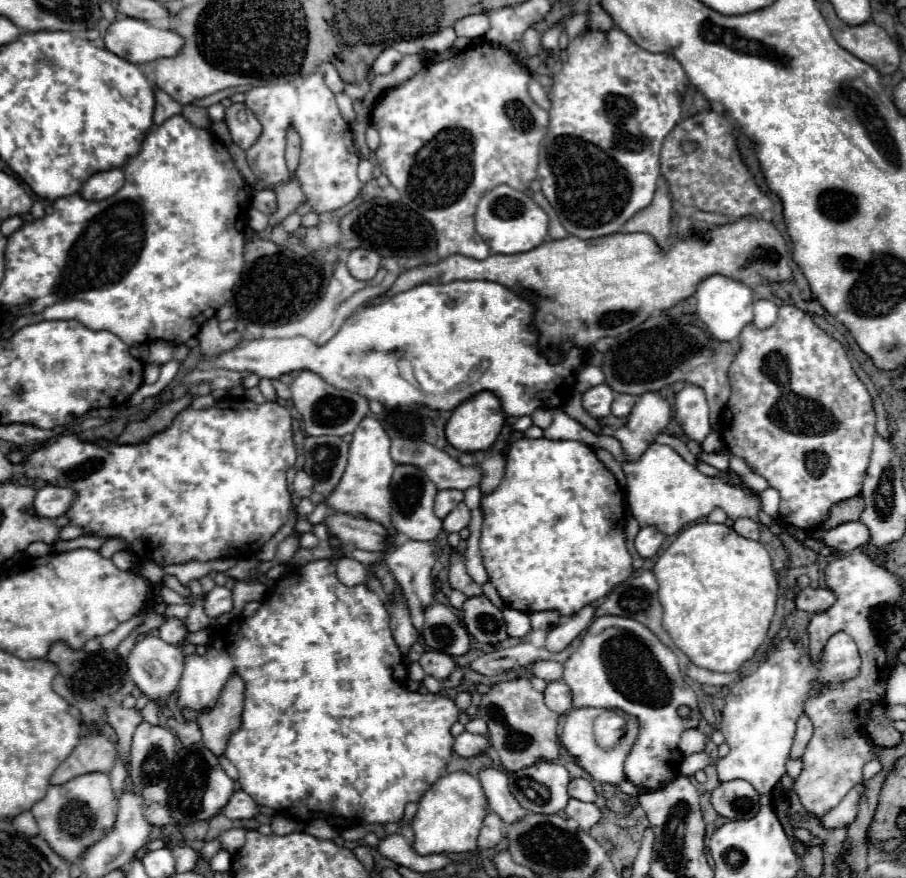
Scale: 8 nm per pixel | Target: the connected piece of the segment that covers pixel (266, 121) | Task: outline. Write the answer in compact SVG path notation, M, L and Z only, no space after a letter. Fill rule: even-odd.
M317 70L297 84L281 82L257 86L245 96L245 104L263 124L261 138L247 150L247 162L259 184L273 186L291 178L285 164L285 132L291 124L301 136L301 158L295 174L303 186L303 192L307 194L309 206L317 214L337 210L349 204L361 192L363 182L357 178L359 156L353 144L351 126L343 120L335 102L335 94L325 86L323 72Z

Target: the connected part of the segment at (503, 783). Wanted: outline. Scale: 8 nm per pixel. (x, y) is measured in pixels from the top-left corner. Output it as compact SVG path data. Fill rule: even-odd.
M483 768L479 772L479 782L483 786L483 792L489 802L489 810L501 816L505 824L513 824L513 820L521 820L521 816L527 816L525 808L513 800L513 794L509 792L507 776L495 768Z

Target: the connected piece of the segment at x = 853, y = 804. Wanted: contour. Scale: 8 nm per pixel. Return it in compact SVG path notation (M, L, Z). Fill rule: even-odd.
M861 782L841 800L837 808L833 808L829 814L823 816L821 820L823 828L847 828L857 816L857 808L859 808L859 800L863 792L865 792L865 784Z

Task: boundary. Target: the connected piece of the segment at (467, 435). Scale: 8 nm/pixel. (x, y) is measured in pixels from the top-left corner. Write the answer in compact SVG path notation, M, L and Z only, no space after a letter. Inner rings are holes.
M481 392L475 398L465 400L463 404L459 404L453 410L453 414L451 414L451 418L447 420L447 426L445 426L445 436L447 436L447 442L461 452L489 450L497 442L503 424L505 424L505 414L501 410L499 398L491 392Z

